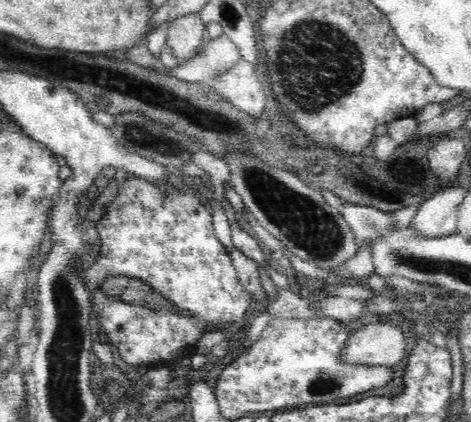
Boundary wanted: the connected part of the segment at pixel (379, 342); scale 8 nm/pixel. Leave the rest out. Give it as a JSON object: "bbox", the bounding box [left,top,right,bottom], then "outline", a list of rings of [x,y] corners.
{"bbox":[342,322,409,367],"outline":[[[383,322],[367,324],[351,333],[342,346],[342,363],[391,367],[406,358],[409,340],[400,326]]]}

